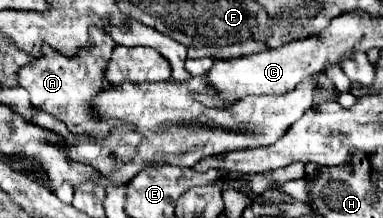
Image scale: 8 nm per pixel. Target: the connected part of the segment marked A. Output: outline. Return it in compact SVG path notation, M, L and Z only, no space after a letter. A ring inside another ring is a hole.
M90 27L90 37L96 39L94 45L88 49L82 49L72 59L68 59L68 57L60 55L58 51L54 51L52 47L44 45L42 57L38 57L36 63L24 65L20 69L20 87L24 87L30 93L30 101L38 109L42 109L42 111L54 115L56 119L64 121L70 131L74 131L74 133L82 131L82 133L90 133L94 137L108 137L112 127L124 125L124 121L120 121L120 119L96 121L94 109L88 101L106 89L106 81L104 81L106 65L110 61L110 55L112 55L116 43L112 41L112 37L108 33L102 33L98 27ZM98 39L108 39L108 41L98 41ZM94 63L96 63L96 67L94 67Z

